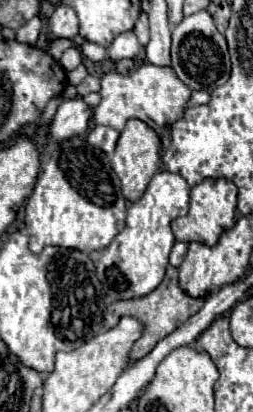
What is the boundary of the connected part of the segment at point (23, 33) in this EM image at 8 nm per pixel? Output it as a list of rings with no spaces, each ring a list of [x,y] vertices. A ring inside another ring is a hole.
[[[32,17],[30,21],[26,21],[26,23],[16,31],[16,41],[26,43],[26,45],[36,45],[38,35],[40,35],[40,29],[42,29],[40,17]]]

